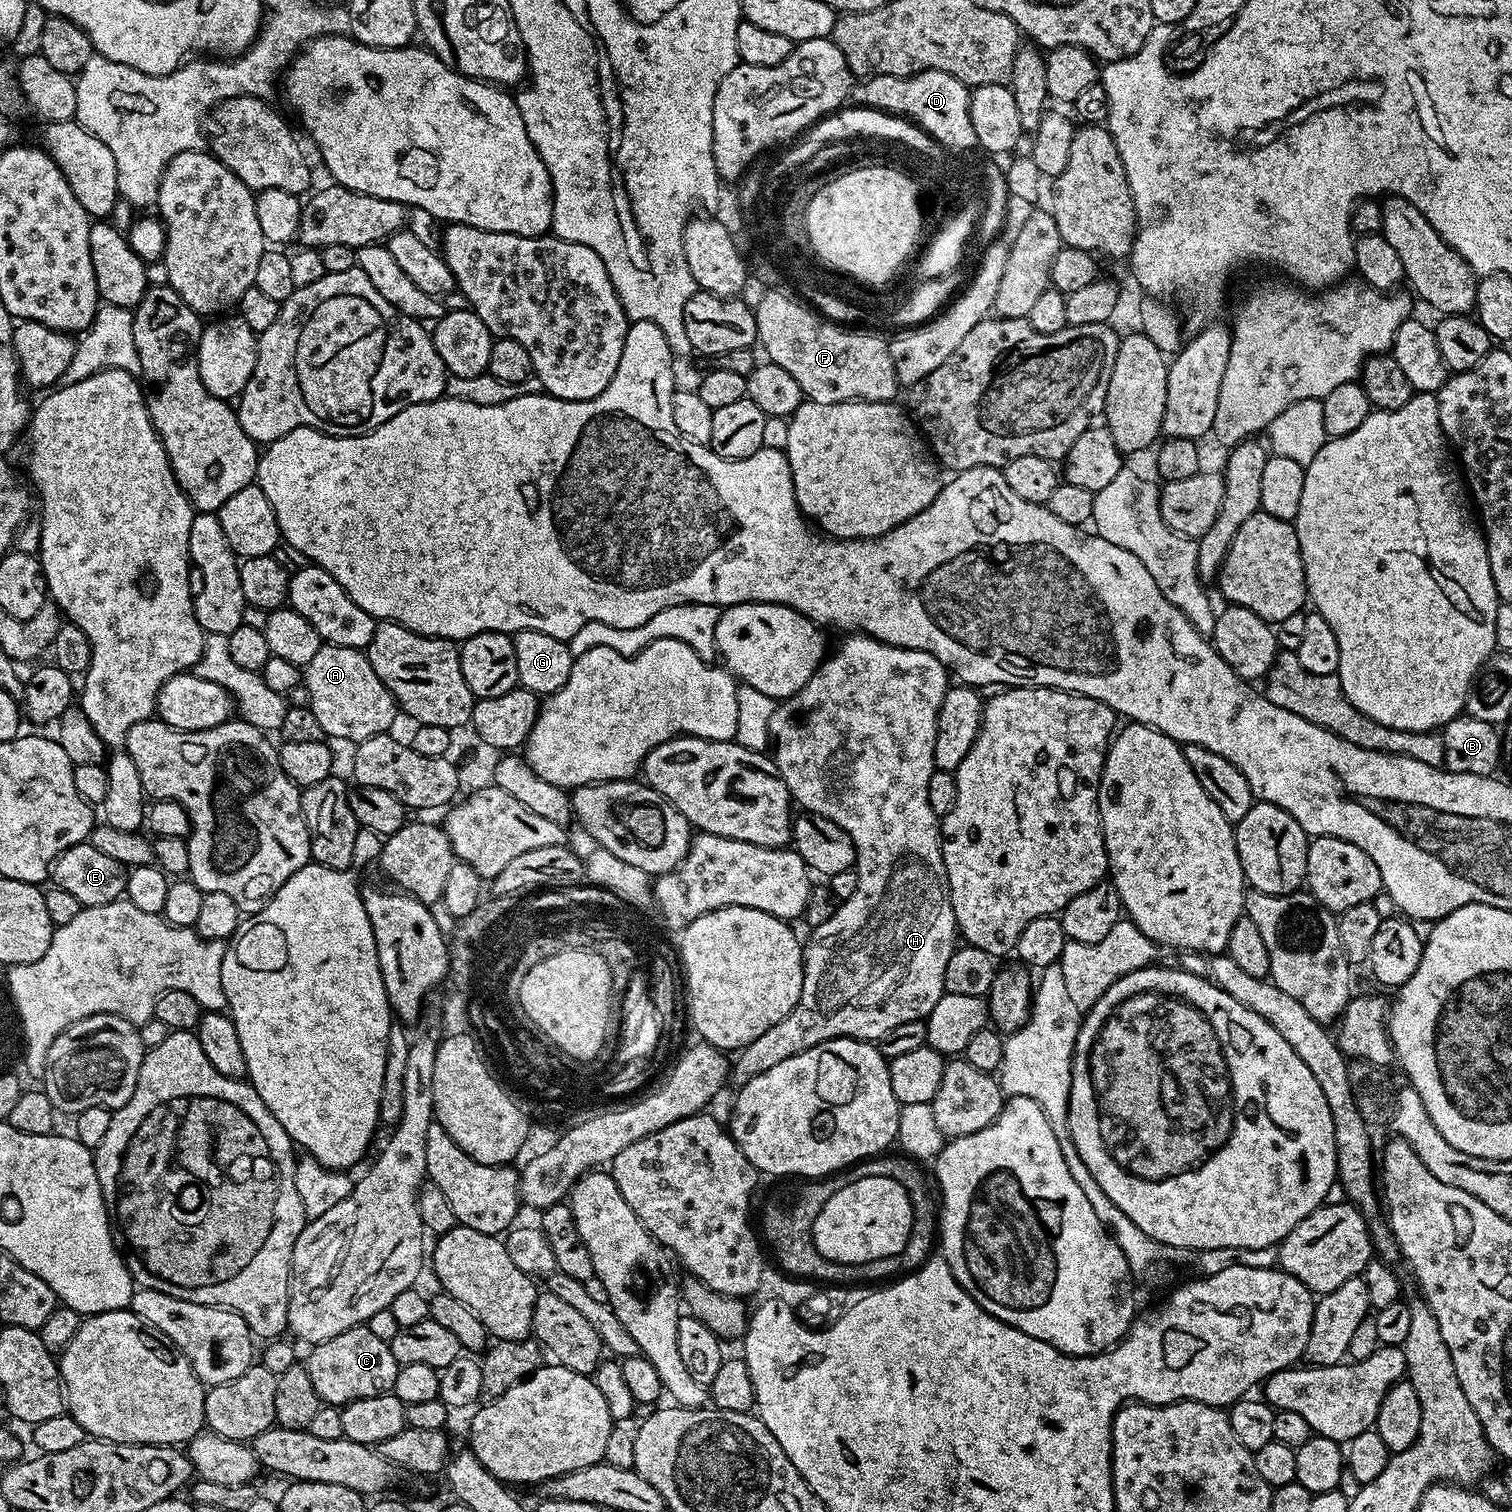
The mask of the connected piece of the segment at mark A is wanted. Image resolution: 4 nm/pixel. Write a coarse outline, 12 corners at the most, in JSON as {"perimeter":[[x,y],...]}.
{"perimeter":[[321,643],[303,665],[325,737],[383,736],[396,699],[358,648]]}

